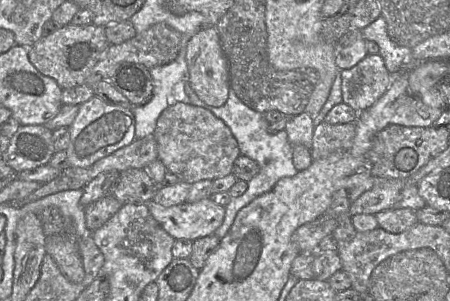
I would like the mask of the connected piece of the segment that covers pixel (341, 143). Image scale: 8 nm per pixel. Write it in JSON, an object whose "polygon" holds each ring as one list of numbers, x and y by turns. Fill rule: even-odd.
{"polygon":[[322,121,315,127,311,155,313,160,324,158,352,146,356,134,355,123,330,124]]}

